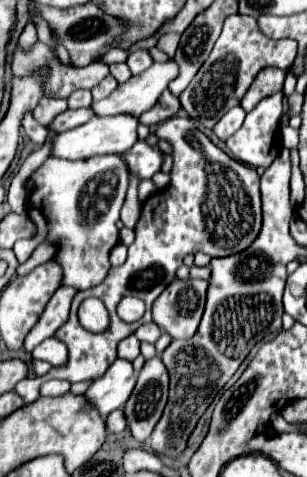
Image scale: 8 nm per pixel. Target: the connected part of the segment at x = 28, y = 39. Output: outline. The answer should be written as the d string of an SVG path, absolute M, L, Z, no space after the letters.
M28 22L28 24L24 26L24 30L22 30L18 42L20 42L24 48L28 48L28 46L32 46L32 44L36 42L36 28L34 28L32 22Z

